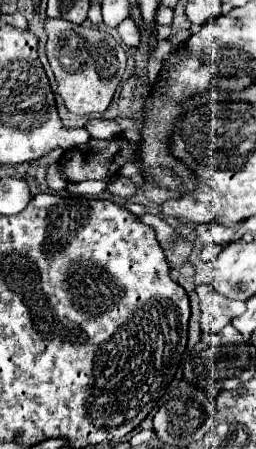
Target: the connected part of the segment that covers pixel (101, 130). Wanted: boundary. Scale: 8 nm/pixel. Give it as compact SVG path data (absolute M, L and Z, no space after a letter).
M88 119L86 131L94 139L114 139L122 133L120 125L116 121L110 121L110 119Z

